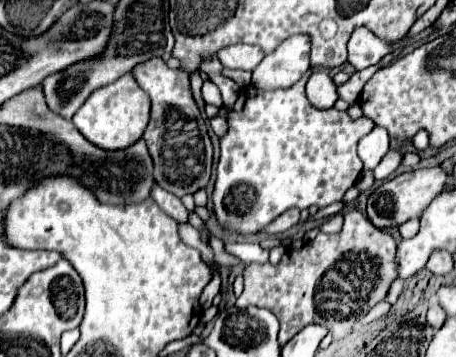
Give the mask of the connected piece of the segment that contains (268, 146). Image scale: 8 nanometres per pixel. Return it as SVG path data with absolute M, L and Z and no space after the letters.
M311 71L289 89L259 91L249 85L241 89L235 105L229 107L229 131L221 137L221 165L213 189L213 215L223 229L239 235L259 233L291 207L309 209L311 205L317 205L323 209L341 201L345 191L357 183L363 169L357 155L357 143L375 127L375 123L369 117L351 119L347 111L313 107L305 97L305 81L309 75Z

